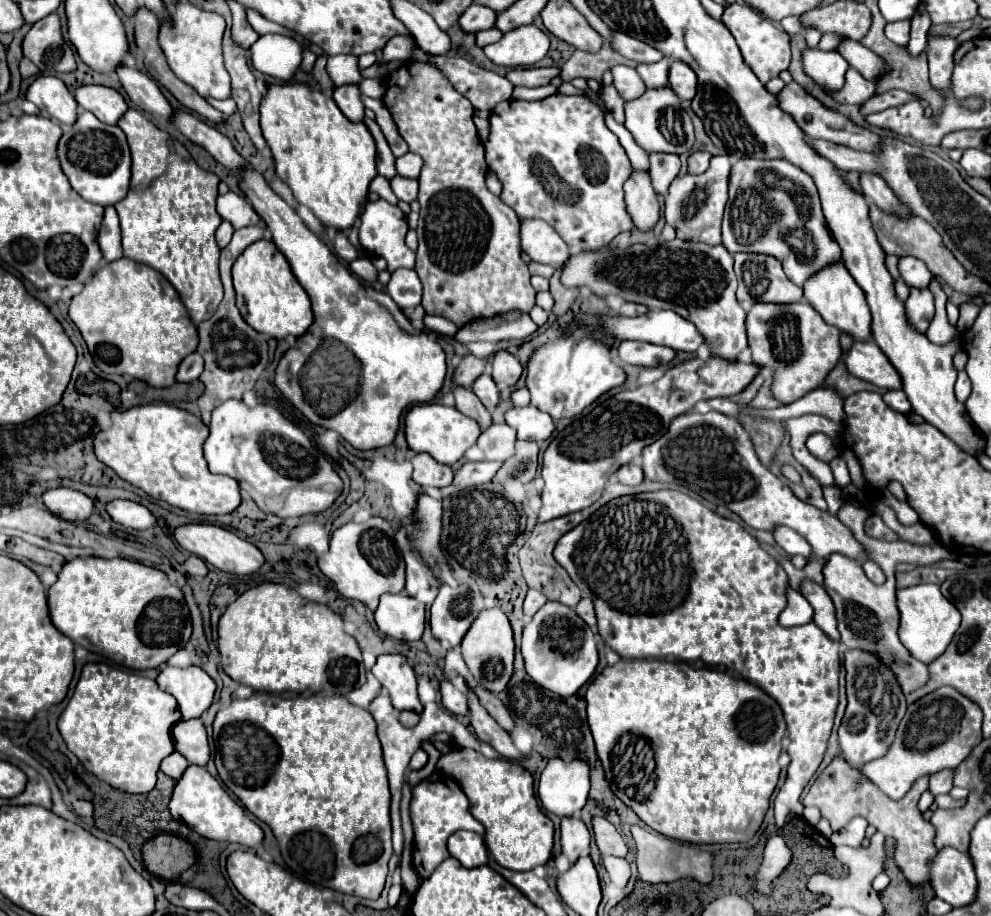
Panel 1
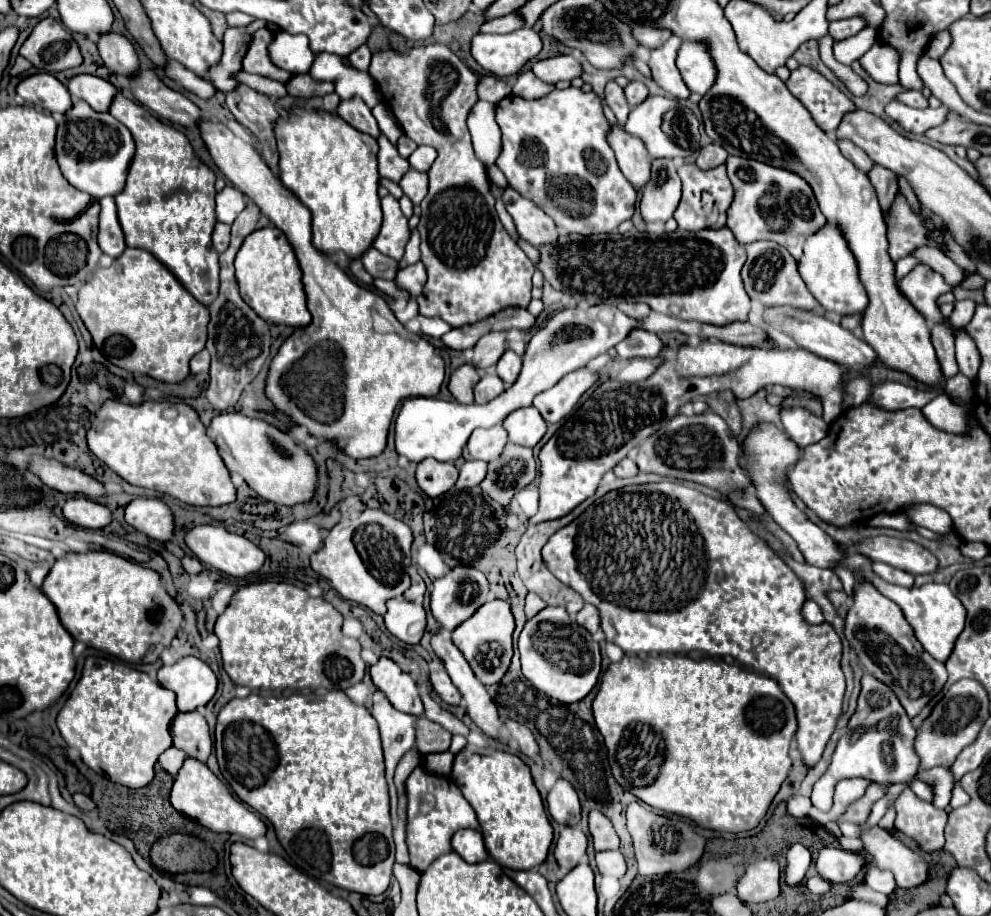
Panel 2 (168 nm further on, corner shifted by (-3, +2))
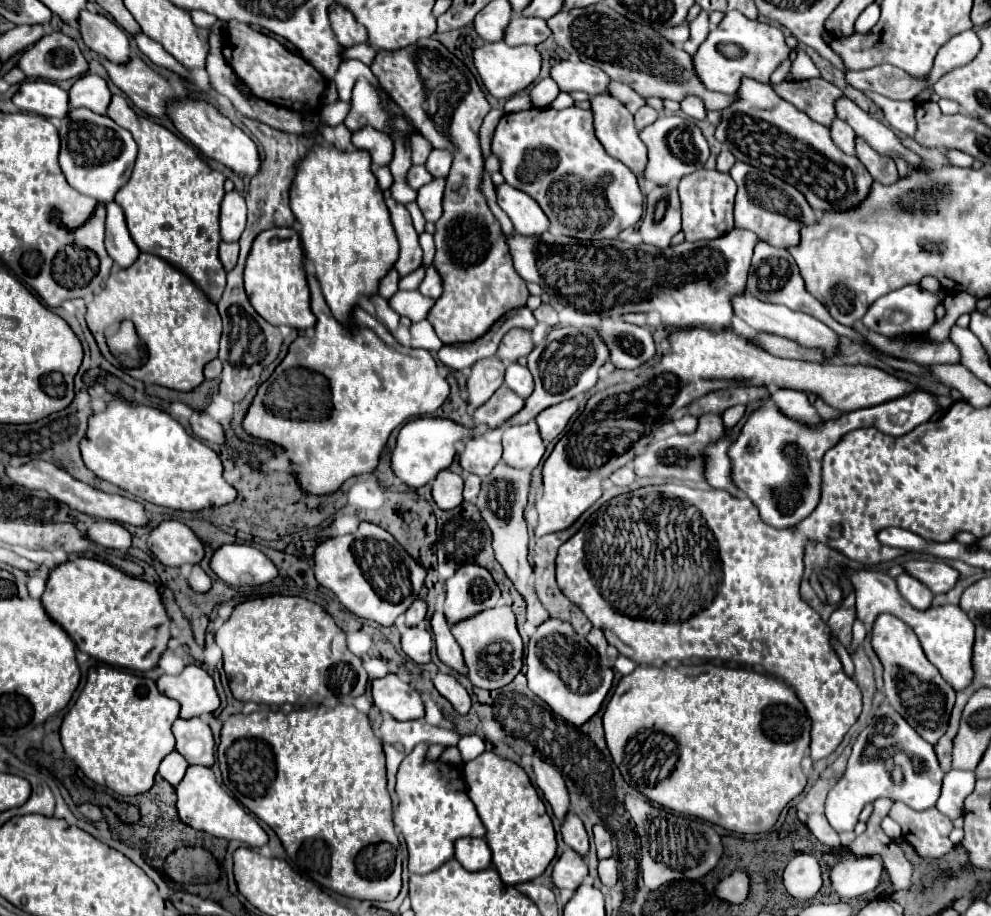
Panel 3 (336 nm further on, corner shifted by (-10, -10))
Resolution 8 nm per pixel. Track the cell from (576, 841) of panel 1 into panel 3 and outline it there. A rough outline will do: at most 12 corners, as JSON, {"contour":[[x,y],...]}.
{"contour":[[566,849],[552,869],[558,889],[576,891],[586,861]]}

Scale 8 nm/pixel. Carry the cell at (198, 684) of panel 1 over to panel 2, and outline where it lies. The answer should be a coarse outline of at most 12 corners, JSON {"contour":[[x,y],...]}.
{"contour":[[197,657],[163,665],[159,685],[183,713],[207,705],[215,673]]}

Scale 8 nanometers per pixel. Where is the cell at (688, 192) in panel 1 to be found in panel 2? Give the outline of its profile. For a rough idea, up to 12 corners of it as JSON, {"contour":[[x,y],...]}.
{"contour":[[679,165],[683,231],[719,229],[733,201],[725,165]]}

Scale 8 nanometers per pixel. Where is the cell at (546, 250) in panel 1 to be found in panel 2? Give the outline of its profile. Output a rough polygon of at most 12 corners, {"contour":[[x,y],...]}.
{"contour":[[503,191],[521,239],[537,249],[557,241],[555,221],[517,191]]}

